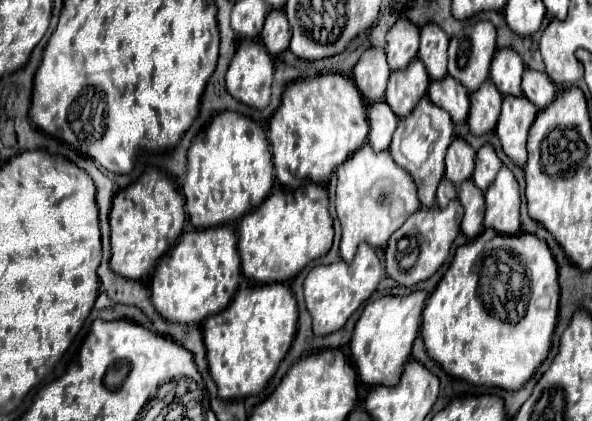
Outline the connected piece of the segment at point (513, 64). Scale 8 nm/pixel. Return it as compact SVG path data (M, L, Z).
M499 50L491 64L491 82L499 88L503 96L523 96L521 90L521 76L523 76L525 64L521 56L511 50Z

